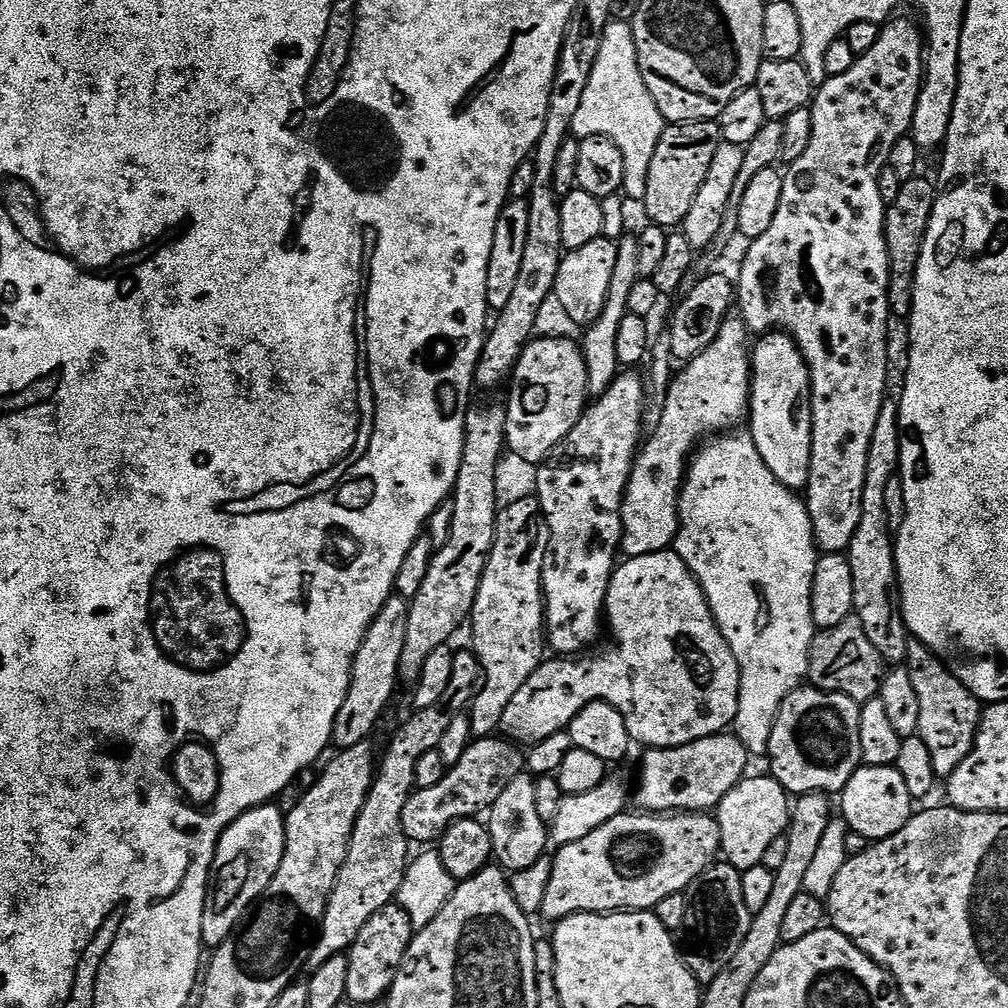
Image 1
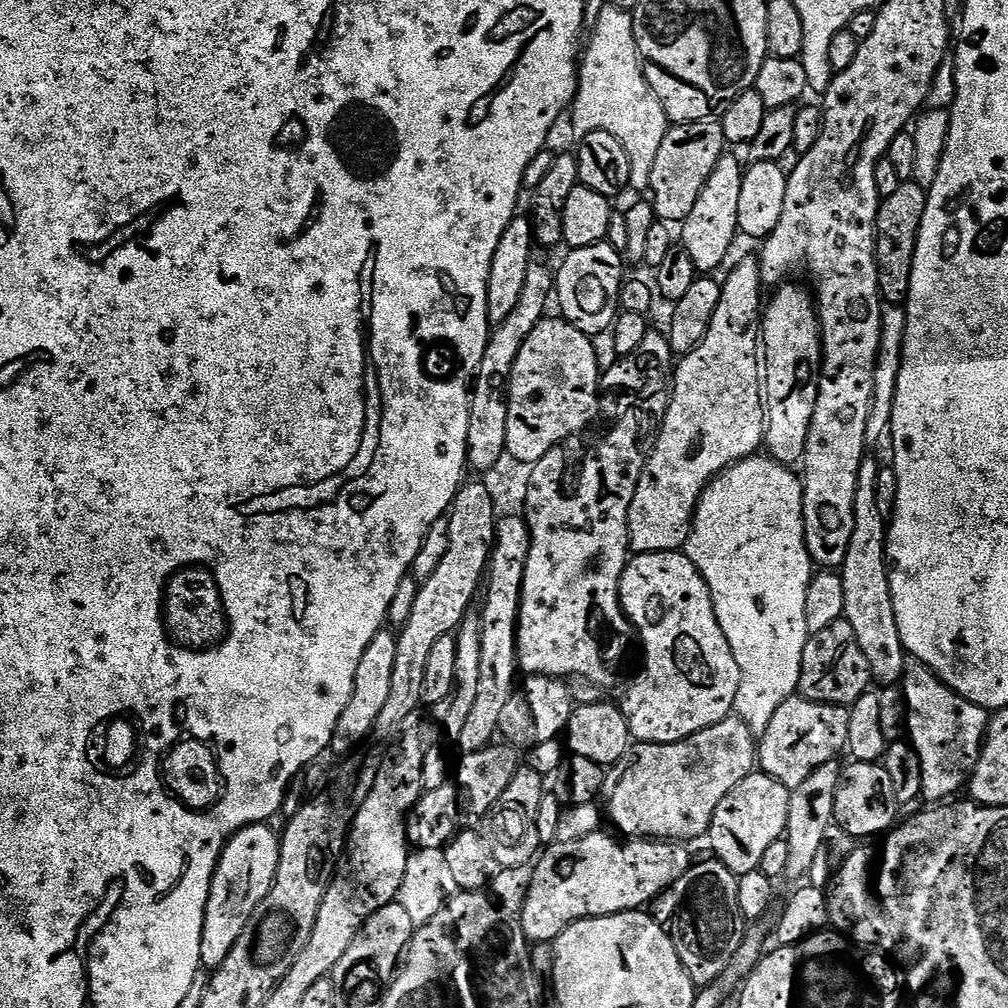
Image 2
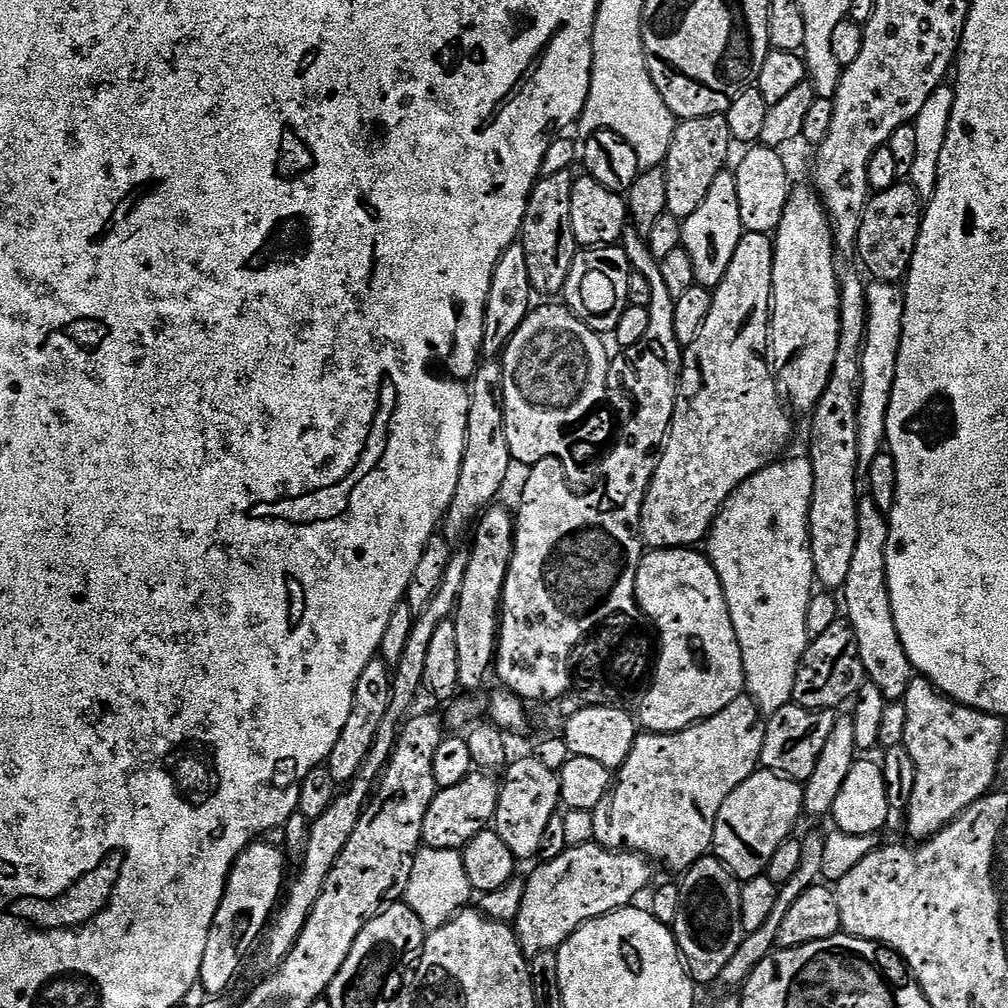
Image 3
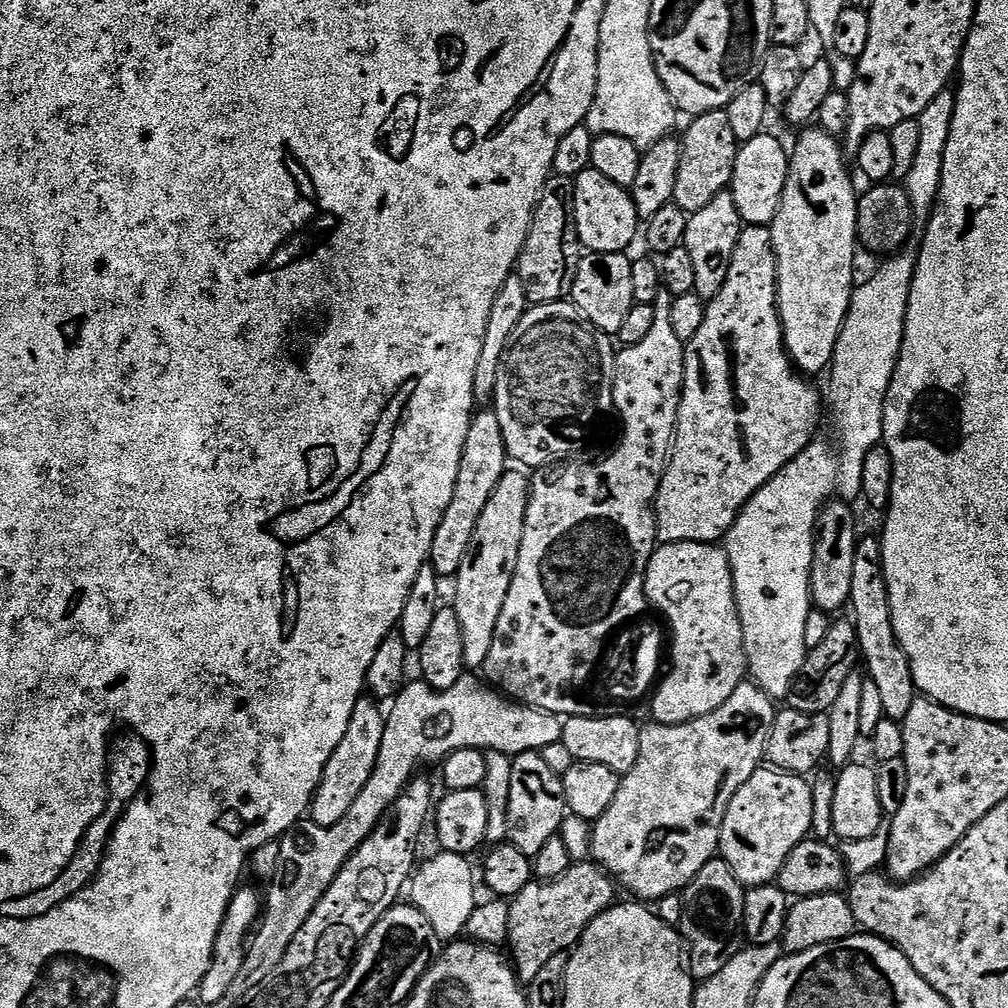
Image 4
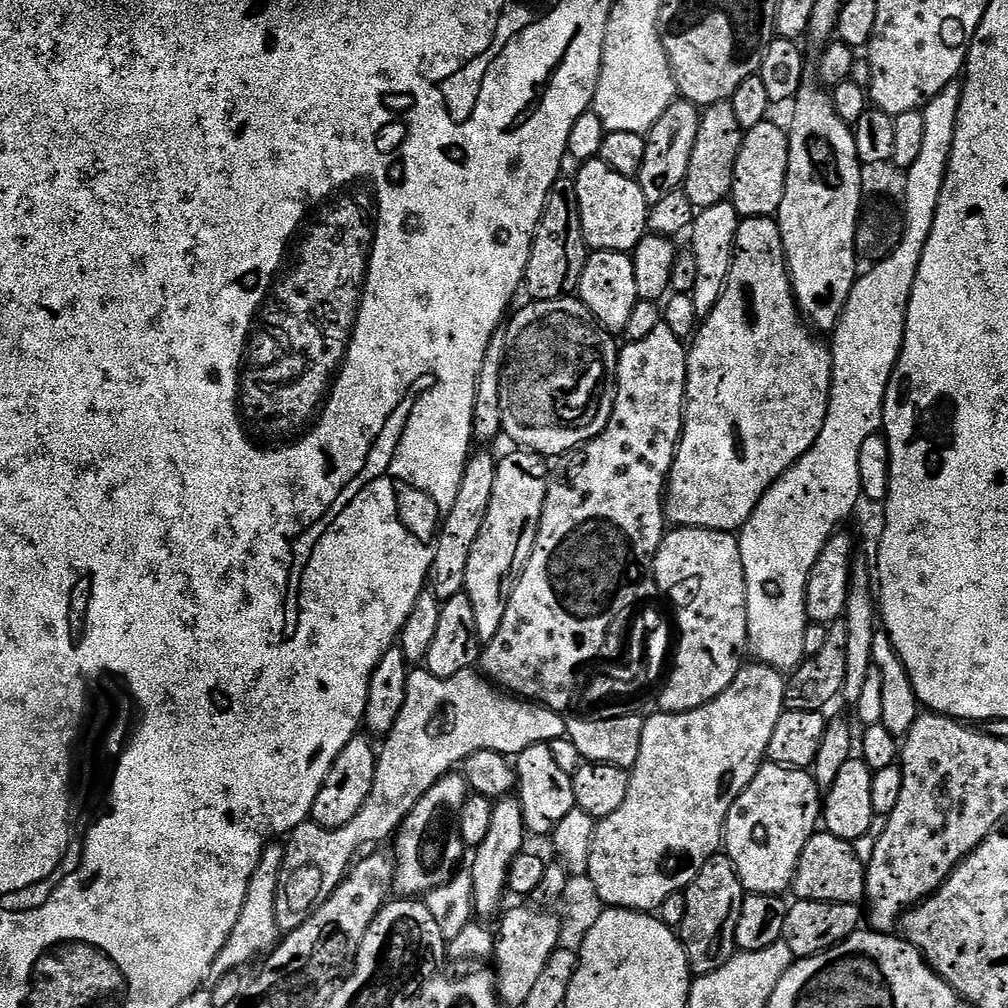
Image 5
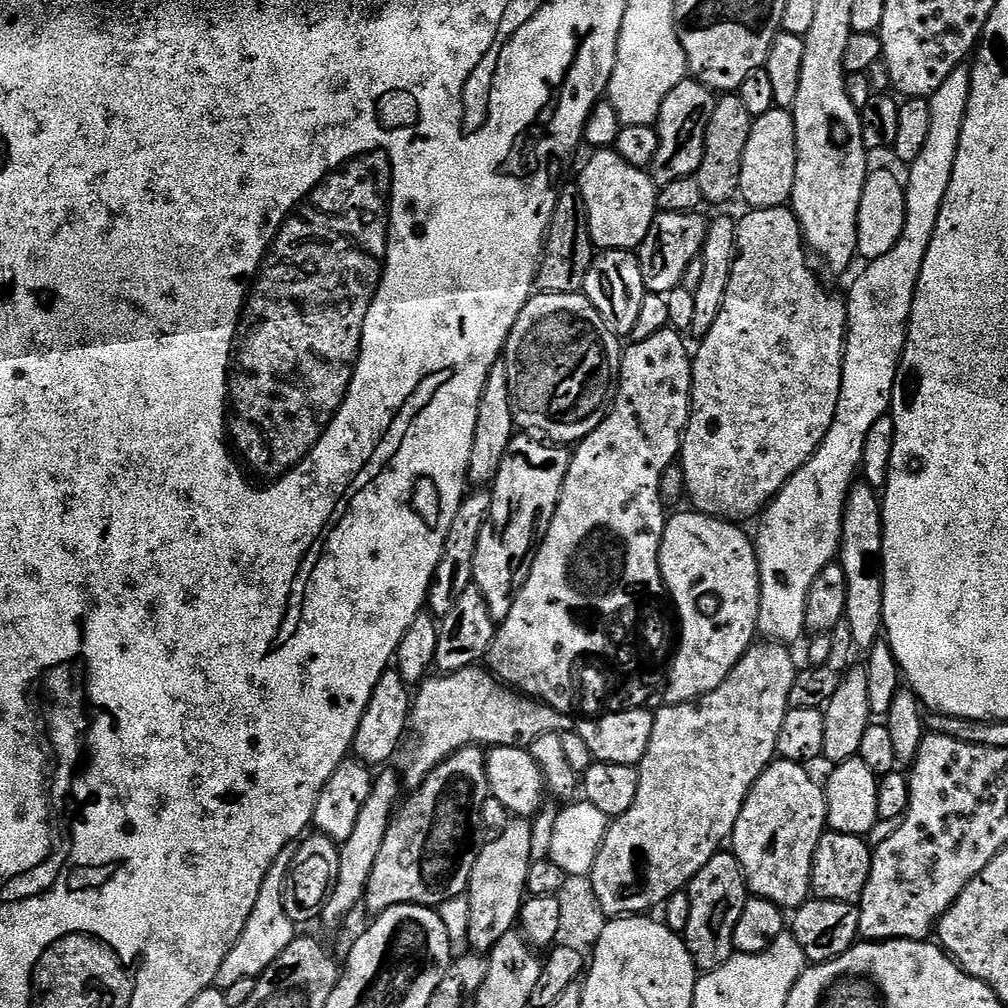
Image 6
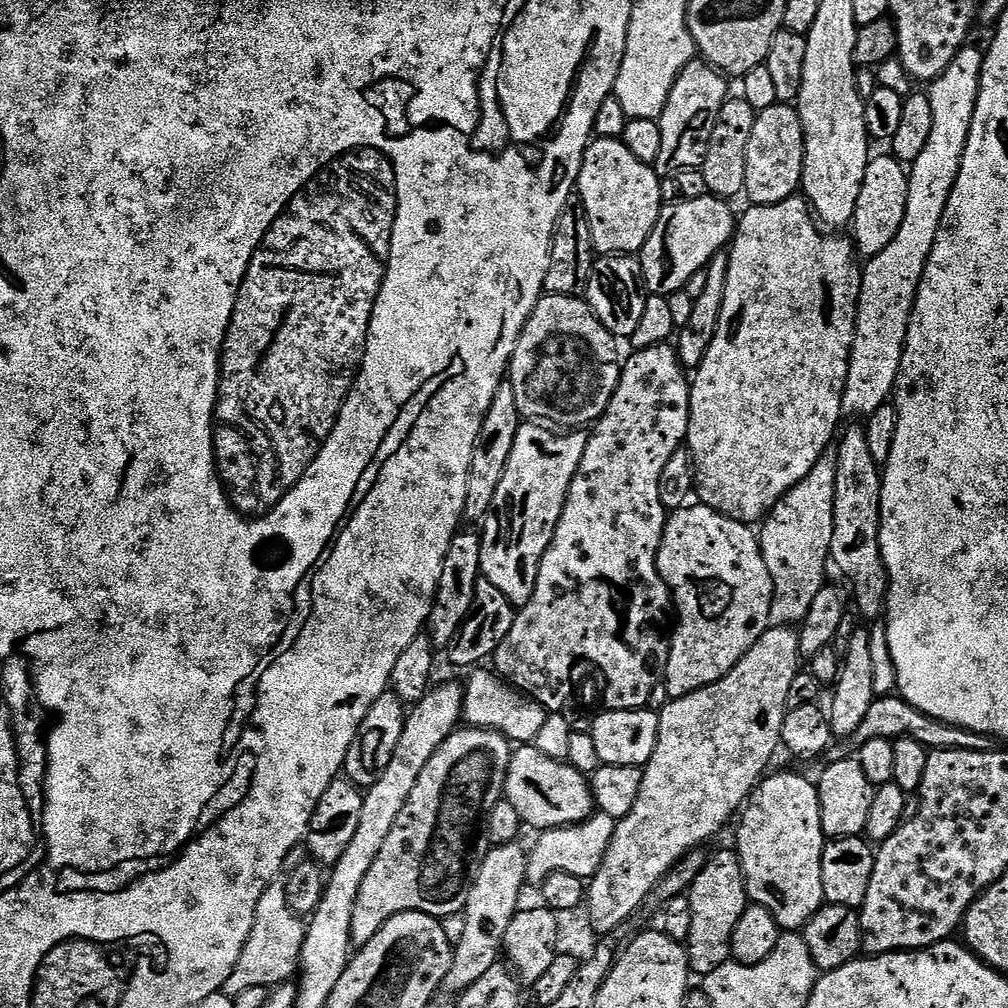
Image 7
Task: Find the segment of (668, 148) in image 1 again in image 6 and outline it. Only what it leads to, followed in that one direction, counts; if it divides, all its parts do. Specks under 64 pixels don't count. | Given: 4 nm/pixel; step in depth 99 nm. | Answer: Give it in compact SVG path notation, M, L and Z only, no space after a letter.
M724 94L717 99L714 114L710 114L710 122L706 126L702 162L694 177L698 182L701 201L724 204L731 196L735 197L739 193L742 154L750 138L753 119L750 114L746 114L739 95Z

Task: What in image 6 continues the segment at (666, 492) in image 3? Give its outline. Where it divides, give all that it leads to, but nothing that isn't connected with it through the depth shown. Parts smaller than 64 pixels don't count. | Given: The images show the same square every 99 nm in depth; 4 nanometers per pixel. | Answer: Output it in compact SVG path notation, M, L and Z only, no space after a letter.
M791 207L753 208L745 211L744 217L736 220L736 255L732 258L732 273L726 286L726 298L714 326L699 341L700 349L695 349L692 362L692 407L688 414L688 424L684 427L680 442L678 466L684 471L686 500L695 511L703 516L713 516L715 520L729 522L755 521L768 504L779 494L782 486L818 450L830 422L834 422L834 410L838 406L838 394L842 382L842 362L844 361L844 337L848 334L848 309L843 299L835 300L816 281L814 273L808 269L804 257L806 245L800 234L800 224L796 221Z

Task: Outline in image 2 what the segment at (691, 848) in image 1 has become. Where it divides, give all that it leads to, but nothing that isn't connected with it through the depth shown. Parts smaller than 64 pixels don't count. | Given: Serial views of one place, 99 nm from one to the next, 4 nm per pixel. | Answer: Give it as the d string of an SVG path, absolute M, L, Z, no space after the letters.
M607 831L574 842L555 842L543 849L534 864L534 882L527 904L518 914L529 942L555 942L571 924L590 916L613 916L643 909L658 894L677 887L694 863L694 857L684 849L687 847L683 843L621 838Z

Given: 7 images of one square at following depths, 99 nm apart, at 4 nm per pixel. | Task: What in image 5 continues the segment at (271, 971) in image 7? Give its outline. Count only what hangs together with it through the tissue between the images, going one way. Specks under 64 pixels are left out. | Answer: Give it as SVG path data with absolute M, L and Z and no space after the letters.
M273 842L265 846L258 866L250 878L250 886L246 890L246 902L242 902L242 914L238 914L238 922L234 925L234 930L230 930L230 938L226 938L226 946L218 950L218 958L214 958L212 963L210 976L213 981L243 969L243 964L250 963L255 956L263 957L271 953L281 939L282 933L276 921L276 895L278 894L278 874L282 870L283 861L283 843Z

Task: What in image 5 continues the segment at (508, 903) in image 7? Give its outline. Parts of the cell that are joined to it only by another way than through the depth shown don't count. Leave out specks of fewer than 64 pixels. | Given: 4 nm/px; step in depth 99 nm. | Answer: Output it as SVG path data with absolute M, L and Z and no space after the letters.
M497 799L492 806L490 834L486 834L486 842L482 842L480 847L475 849L473 856L476 857L473 858L472 866L470 866L470 873L473 878L472 898L477 917L488 918L484 916L492 915L495 917L501 911L500 899L506 896L508 868L512 865L512 859L525 851L524 836L526 837L526 829L519 799Z

